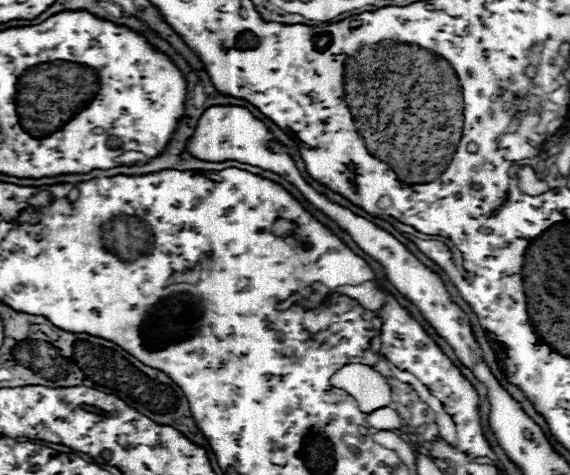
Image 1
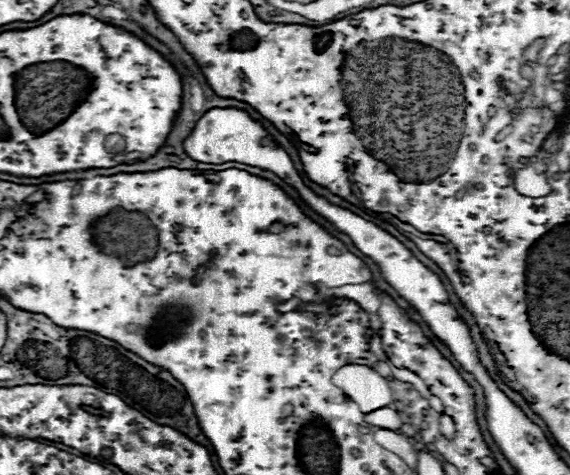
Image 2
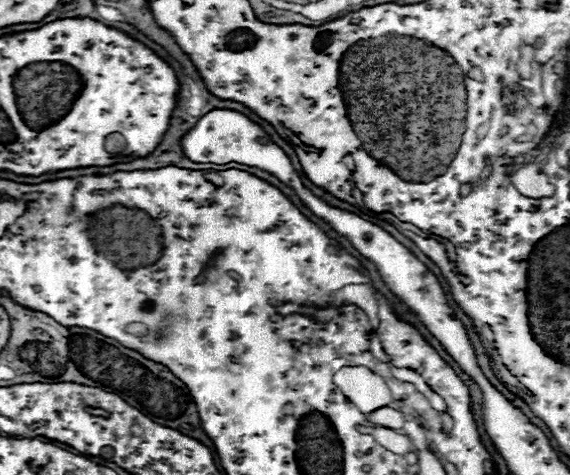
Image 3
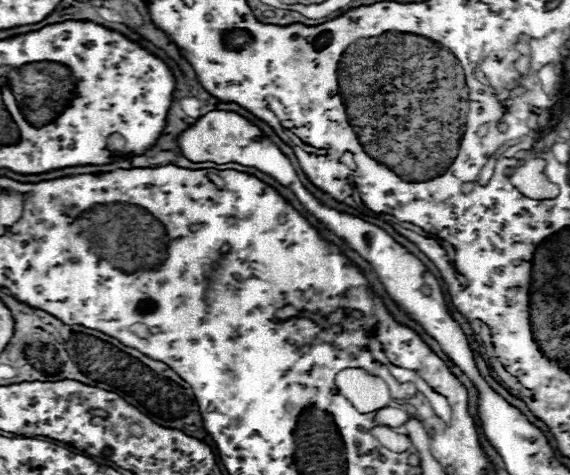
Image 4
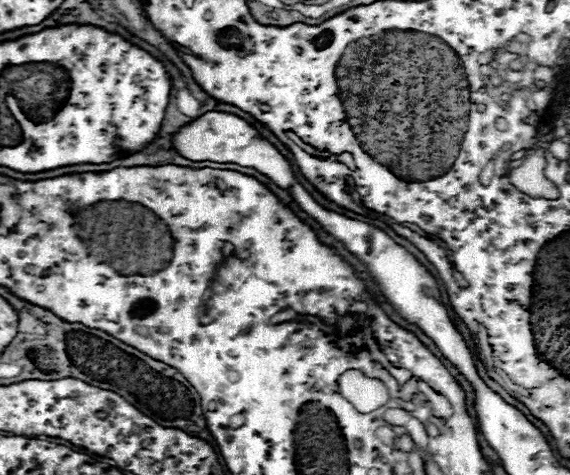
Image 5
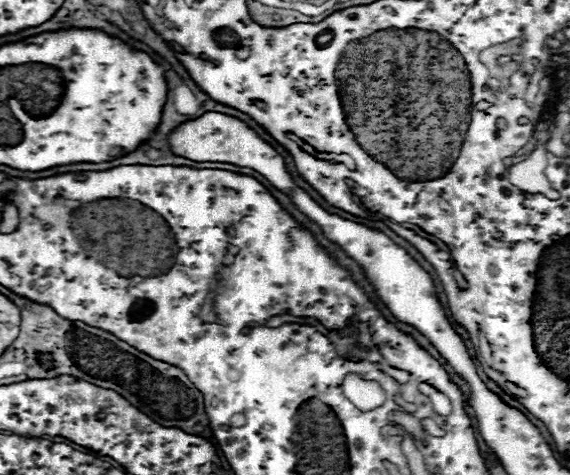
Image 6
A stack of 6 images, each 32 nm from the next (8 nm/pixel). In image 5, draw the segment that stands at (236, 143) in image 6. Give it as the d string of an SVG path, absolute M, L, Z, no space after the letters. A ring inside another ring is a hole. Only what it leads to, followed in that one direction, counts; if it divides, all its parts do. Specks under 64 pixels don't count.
M206 112L200 118L196 118L194 122L182 126L174 136L172 136L172 146L174 150L192 160L192 162L232 162L232 164L240 164L246 168L254 168L260 174L268 176L276 186L290 190L292 186L296 186L296 178L292 174L290 164L286 162L286 158L264 138L260 138L260 134L256 132L256 128L252 128L248 122L244 122L242 118L234 116L234 114L226 114L226 112Z

